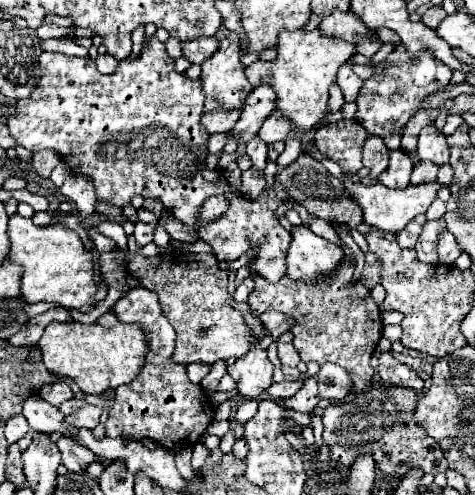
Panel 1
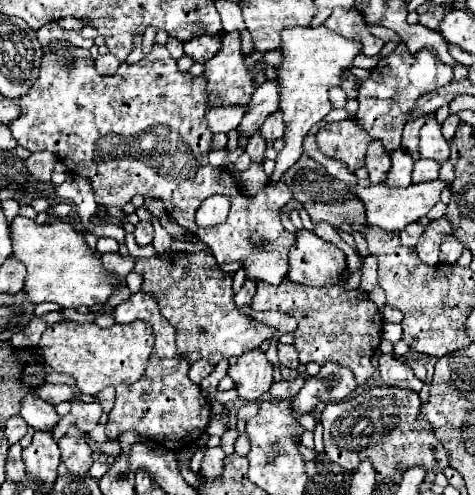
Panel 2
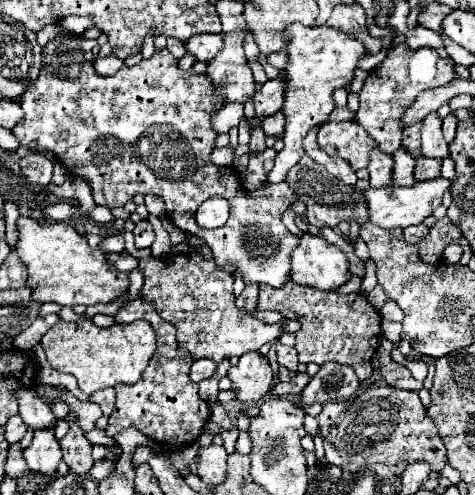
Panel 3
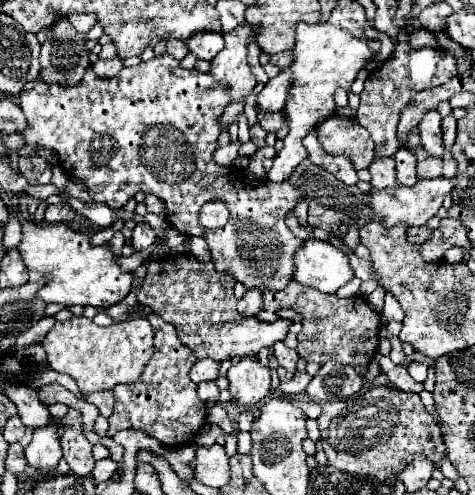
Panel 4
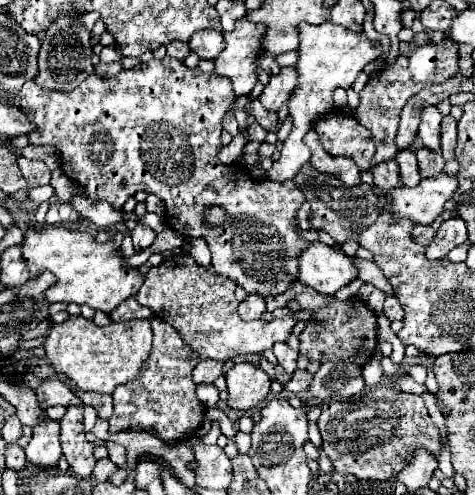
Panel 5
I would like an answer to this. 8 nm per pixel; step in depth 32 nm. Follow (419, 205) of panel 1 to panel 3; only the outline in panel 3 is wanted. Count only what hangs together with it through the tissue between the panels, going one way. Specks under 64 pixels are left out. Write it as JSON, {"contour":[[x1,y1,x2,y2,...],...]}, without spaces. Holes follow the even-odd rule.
{"contour":[[436,178,436,180,426,180,426,182,416,182,410,188,392,188,392,186,384,186,384,188,366,188,362,190,362,196,368,204,368,212,370,212,370,222,378,224,380,228,406,228,410,224,420,224,426,216,432,214,432,210,442,202,442,194,450,188,450,180,444,178]]}

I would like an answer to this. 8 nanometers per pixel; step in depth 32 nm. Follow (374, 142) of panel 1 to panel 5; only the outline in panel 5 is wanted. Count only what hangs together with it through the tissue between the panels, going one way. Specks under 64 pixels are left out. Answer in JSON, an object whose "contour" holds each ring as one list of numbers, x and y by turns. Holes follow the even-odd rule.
{"contour":[[388,160,388,162,380,162,376,166,370,168,372,176,374,176,374,188,378,190,390,190,396,186,402,186,400,178,398,178,398,166,396,160]]}

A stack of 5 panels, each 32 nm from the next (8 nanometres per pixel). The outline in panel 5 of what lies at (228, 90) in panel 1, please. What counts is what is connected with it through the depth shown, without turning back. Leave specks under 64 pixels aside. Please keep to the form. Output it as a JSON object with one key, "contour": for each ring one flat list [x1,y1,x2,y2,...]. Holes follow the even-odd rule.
{"contour":[[242,18,232,32,224,34,226,48,214,60,214,74,226,76,232,82,236,98,238,96,248,96,252,92,252,88,256,86,256,82,258,82,256,66,252,64,252,58,254,58,254,52,260,52,260,38,262,36,264,36,264,24,252,24,246,18]]}

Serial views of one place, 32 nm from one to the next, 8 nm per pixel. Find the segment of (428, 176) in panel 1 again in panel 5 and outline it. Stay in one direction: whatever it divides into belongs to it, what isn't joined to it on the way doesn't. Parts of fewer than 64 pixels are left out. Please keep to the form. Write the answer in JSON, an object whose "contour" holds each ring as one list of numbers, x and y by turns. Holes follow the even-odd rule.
{"contour":[[416,148,416,156,418,156,418,170,420,176,440,176,442,168,444,168,444,160,440,154,434,154,426,148]]}

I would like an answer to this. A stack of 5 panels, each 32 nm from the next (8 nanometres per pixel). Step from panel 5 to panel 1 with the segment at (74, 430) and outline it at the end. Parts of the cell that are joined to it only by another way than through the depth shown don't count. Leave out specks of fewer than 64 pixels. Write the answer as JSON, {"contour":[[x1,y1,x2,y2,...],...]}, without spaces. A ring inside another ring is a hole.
{"contour":[[60,438,60,440,56,442,56,446,58,446,60,454,62,454,62,464,64,464,70,472,80,472,80,470,84,470,92,460,96,460,96,456,94,456,88,448,76,444,76,442,70,440,70,438]]}

